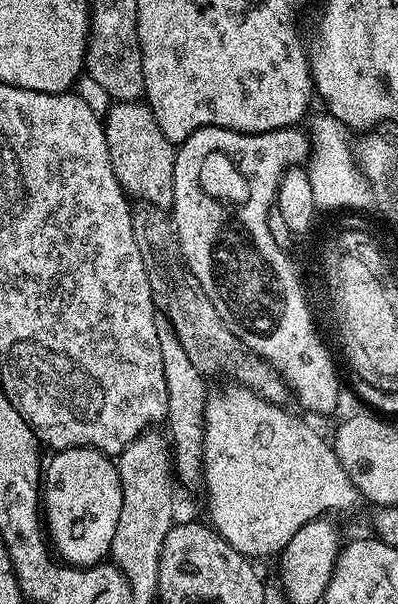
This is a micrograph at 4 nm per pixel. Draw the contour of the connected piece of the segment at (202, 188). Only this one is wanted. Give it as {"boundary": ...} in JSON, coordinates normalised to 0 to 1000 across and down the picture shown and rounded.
{"boundary":[[[545,209],[508,212],[480,222],[462,235],[450,237],[442,248],[437,325],[427,359],[442,376],[442,396],[452,402],[452,425],[472,439],[477,450],[487,450],[497,470],[508,470],[508,483],[518,483],[518,490],[528,493],[528,503],[538,503],[548,523],[558,523],[568,543],[578,543],[578,550],[588,550],[588,556],[598,556],[598,563],[618,578],[631,579],[653,593],[666,593],[704,618],[739,659],[746,659],[769,677],[786,679],[794,685],[824,685],[854,666],[854,626],[844,621],[842,603],[834,601],[837,588],[789,531],[786,508],[781,505],[774,508],[774,493],[764,488],[764,474],[754,469],[751,457],[744,455],[744,440],[724,429],[729,427],[726,416],[698,411],[698,406],[688,404],[671,369],[676,343],[693,339],[693,320],[716,286],[771,270],[776,253],[779,230],[761,214],[744,209],[721,209],[714,215],[658,219],[656,222],[601,222],[595,215],[560,215]]]}

